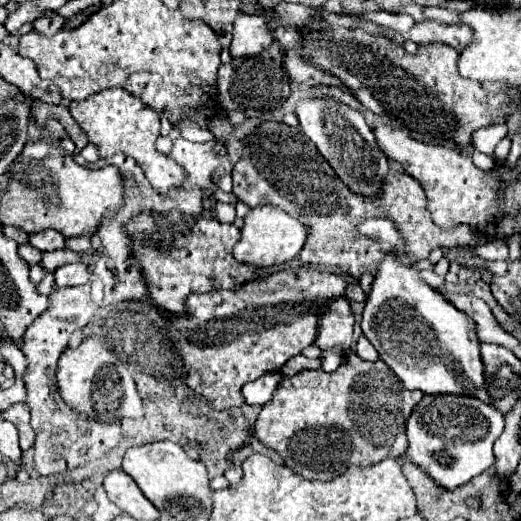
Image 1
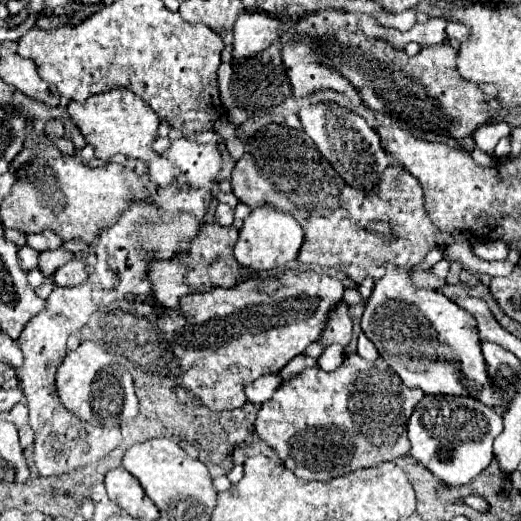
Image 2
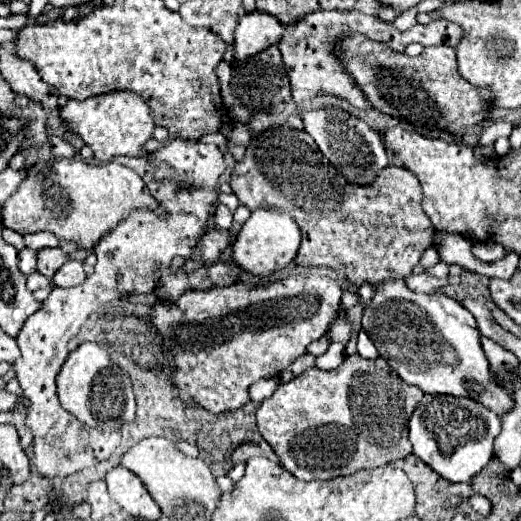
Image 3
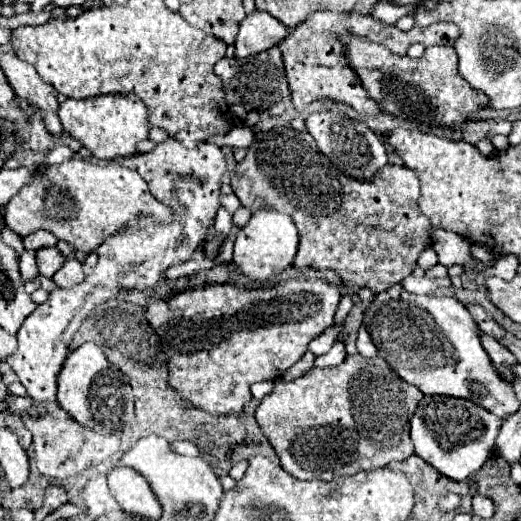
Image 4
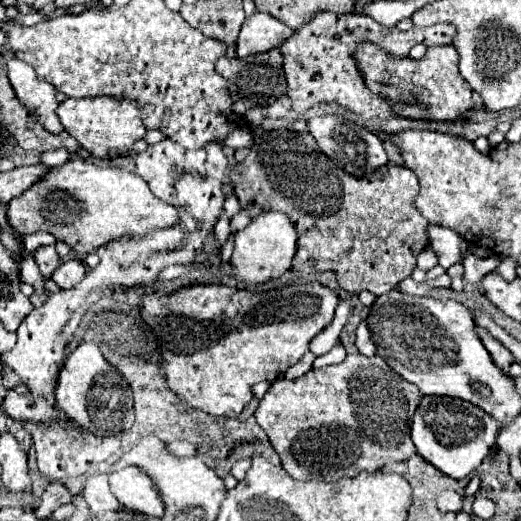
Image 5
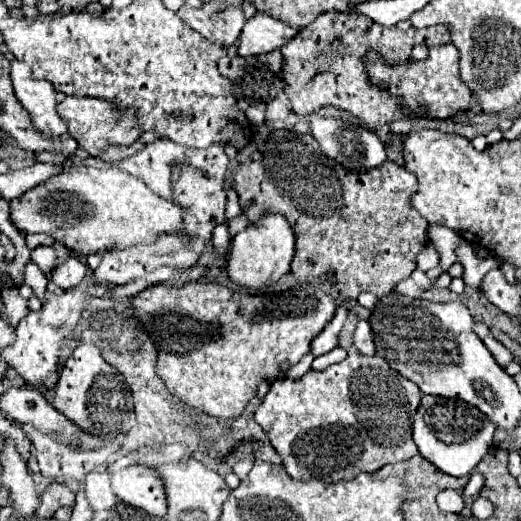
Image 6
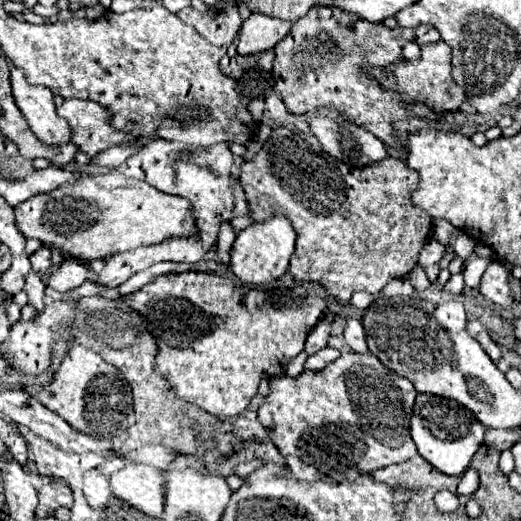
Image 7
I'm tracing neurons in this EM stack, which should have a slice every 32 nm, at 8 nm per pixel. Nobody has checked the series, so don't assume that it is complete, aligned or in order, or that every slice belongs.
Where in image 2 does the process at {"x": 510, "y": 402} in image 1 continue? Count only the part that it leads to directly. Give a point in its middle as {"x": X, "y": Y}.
{"x": 505, "y": 370}

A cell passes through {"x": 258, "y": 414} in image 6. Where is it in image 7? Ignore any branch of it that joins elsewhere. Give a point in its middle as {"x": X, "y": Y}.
{"x": 332, "y": 426}

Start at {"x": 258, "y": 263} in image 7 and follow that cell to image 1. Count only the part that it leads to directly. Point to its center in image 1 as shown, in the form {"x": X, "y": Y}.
{"x": 271, "y": 237}

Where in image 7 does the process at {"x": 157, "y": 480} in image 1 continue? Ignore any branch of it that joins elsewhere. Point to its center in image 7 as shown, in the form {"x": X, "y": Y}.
{"x": 193, "y": 500}

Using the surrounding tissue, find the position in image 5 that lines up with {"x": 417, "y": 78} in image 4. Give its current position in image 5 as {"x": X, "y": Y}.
{"x": 417, "y": 78}

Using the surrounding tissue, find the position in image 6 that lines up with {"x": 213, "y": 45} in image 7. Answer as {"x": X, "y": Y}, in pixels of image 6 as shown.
{"x": 212, "y": 45}

